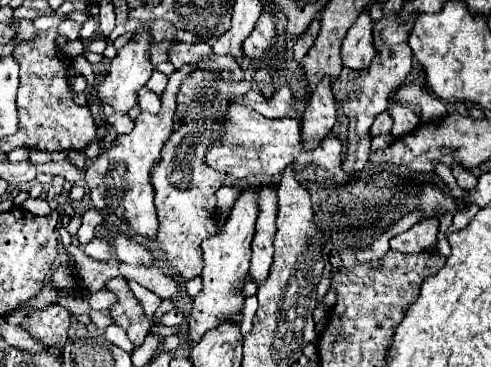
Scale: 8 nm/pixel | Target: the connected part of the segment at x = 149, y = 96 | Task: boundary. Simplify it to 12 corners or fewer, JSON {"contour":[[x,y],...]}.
{"contour":[[147,86],[137,90],[141,110],[157,114],[161,96]]}

